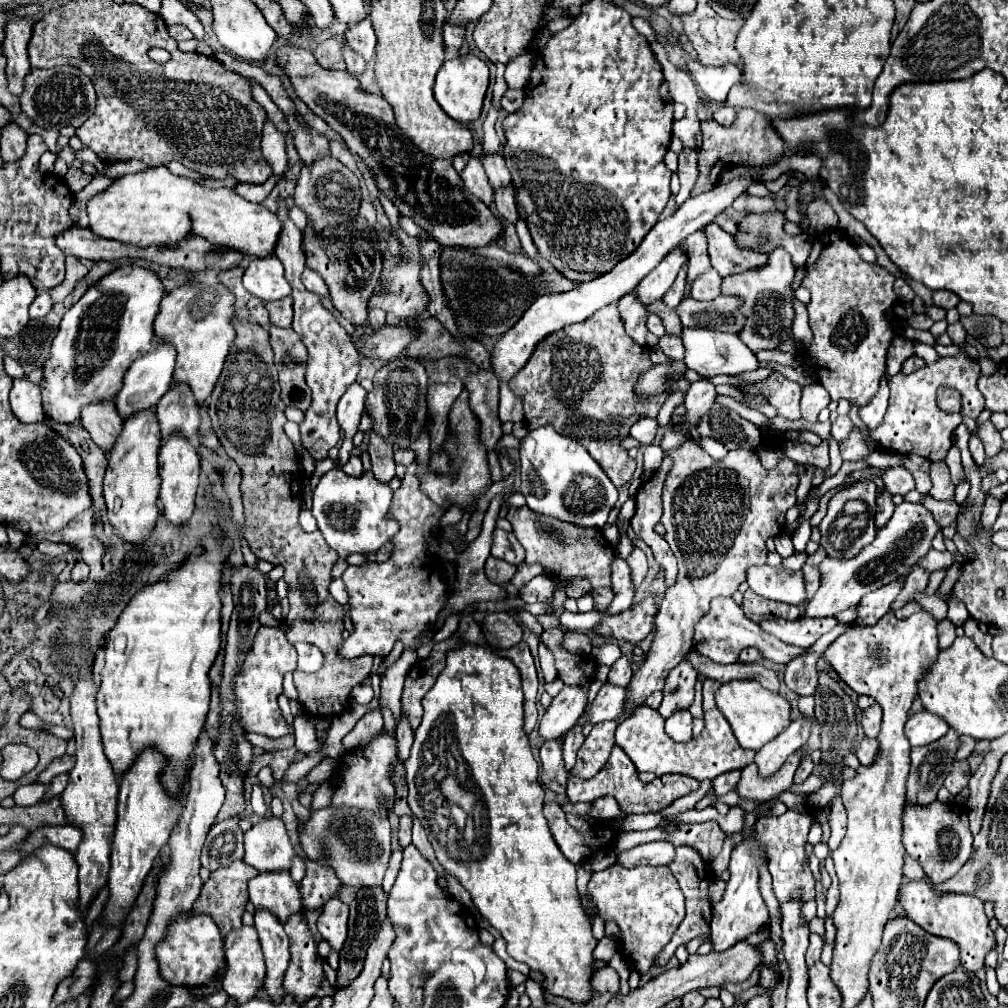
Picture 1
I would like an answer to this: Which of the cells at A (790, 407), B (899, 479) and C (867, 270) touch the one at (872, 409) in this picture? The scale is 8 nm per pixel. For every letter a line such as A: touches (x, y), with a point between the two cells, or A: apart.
A: apart
B: apart
C: touches (875, 394)

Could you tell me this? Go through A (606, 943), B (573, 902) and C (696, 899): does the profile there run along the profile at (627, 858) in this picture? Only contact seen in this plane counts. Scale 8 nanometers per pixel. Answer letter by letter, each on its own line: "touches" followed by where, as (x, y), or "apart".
A: apart
B: apart
C: touches (674, 857)

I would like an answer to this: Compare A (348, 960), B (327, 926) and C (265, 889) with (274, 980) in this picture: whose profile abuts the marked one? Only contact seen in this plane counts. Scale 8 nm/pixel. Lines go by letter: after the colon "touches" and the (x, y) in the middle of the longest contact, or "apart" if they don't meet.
A: apart
B: apart
C: touches (271, 913)

